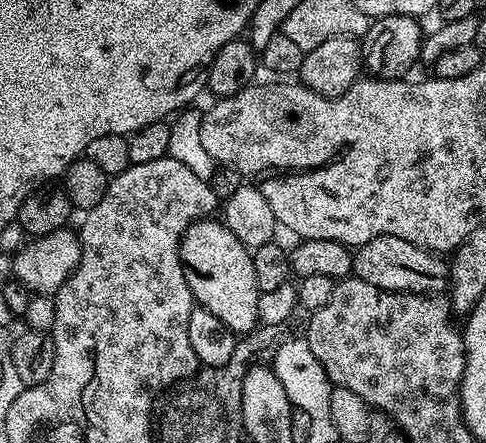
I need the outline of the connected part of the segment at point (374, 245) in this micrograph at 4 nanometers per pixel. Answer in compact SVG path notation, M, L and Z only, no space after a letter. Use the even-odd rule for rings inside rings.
M376 236L357 247L353 255L353 277L364 280L364 284L372 284L372 288L384 288L388 292L401 294L438 296L450 284L450 267L445 257L416 244L408 244L408 240L400 240L400 236Z

